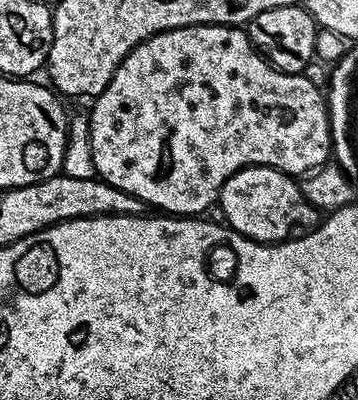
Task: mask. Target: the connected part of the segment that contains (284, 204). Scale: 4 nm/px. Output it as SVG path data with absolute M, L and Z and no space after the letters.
M247 166L229 176L221 188L217 206L223 209L222 221L230 229L264 244L285 242L296 232L314 227L317 222L317 211L305 200L300 183L292 175L268 166Z

